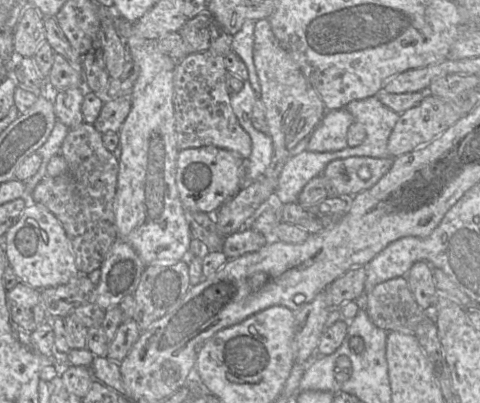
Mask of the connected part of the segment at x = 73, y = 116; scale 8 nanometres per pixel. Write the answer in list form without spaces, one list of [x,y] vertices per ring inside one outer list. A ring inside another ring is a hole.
[[[71,87],[52,94],[56,119],[69,129],[84,122],[81,105],[85,91],[84,87]]]

